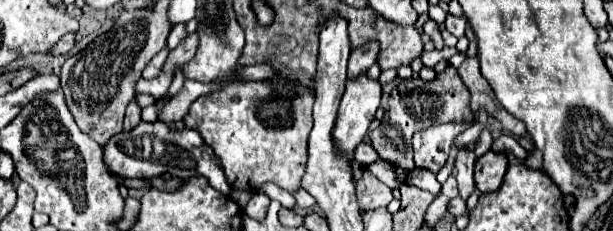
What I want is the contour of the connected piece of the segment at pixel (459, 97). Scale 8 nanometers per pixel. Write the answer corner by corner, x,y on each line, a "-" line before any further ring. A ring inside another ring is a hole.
449,65
445,71
441,71
433,81
423,79
393,79
383,87
381,95
381,107
385,111
381,125
369,133
373,149
379,153
379,157
399,169
415,169
413,163
413,149
411,149
411,137
417,131
423,131
437,123
453,123
453,121
475,121
475,113
469,109
469,89
465,89
461,77
457,77
457,71
453,65

